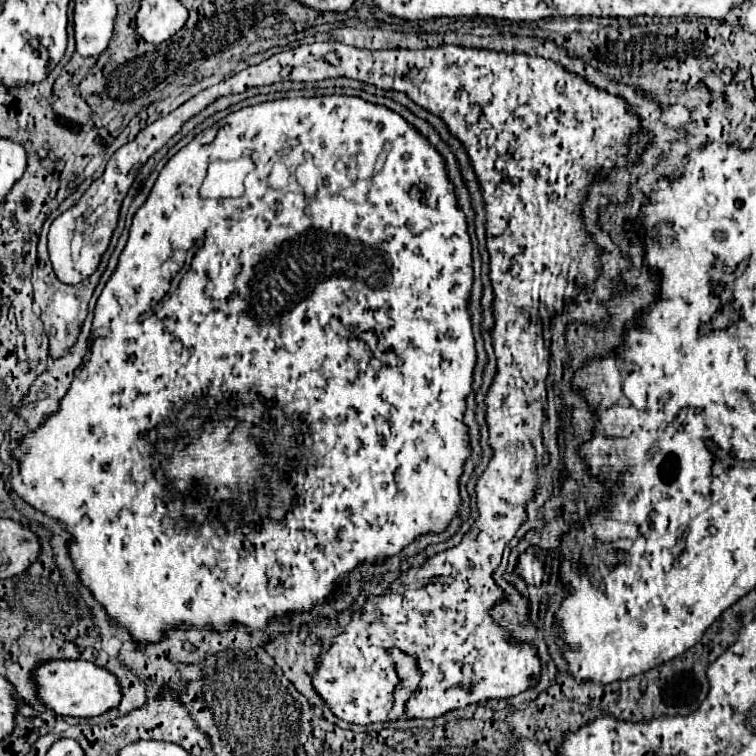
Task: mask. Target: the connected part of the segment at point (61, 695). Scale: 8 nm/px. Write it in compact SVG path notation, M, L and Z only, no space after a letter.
M51 661L41 663L35 671L37 693L39 699L51 707L57 715L71 715L71 717L97 717L115 707L119 707L123 689L119 687L119 679L111 675L105 667L99 667L91 661Z

